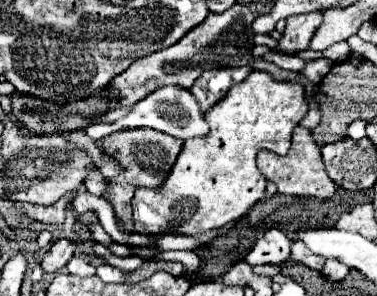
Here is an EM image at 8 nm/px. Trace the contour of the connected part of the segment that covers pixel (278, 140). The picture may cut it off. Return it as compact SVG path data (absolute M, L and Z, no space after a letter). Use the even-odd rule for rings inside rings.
M251 72L245 82L231 88L229 94L205 114L211 132L203 138L193 138L185 142L163 188L137 188L133 198L135 230L139 234L157 234L161 230L195 234L221 228L227 222L241 218L247 210L251 210L251 206L255 206L265 196L267 180L257 168L259 150L271 150L271 146L281 146L281 154L287 154L291 148L293 128L303 120L307 110L309 106L305 90L297 80L277 80L267 72Z

